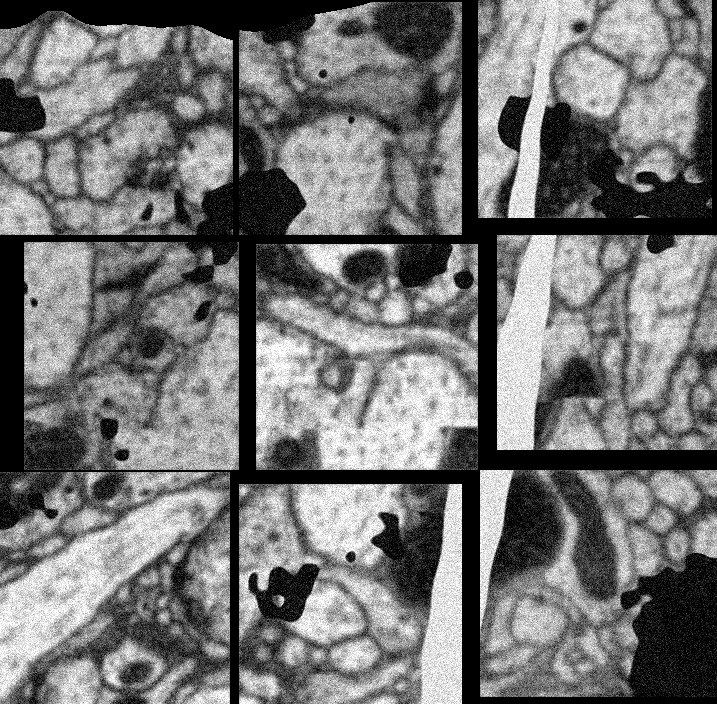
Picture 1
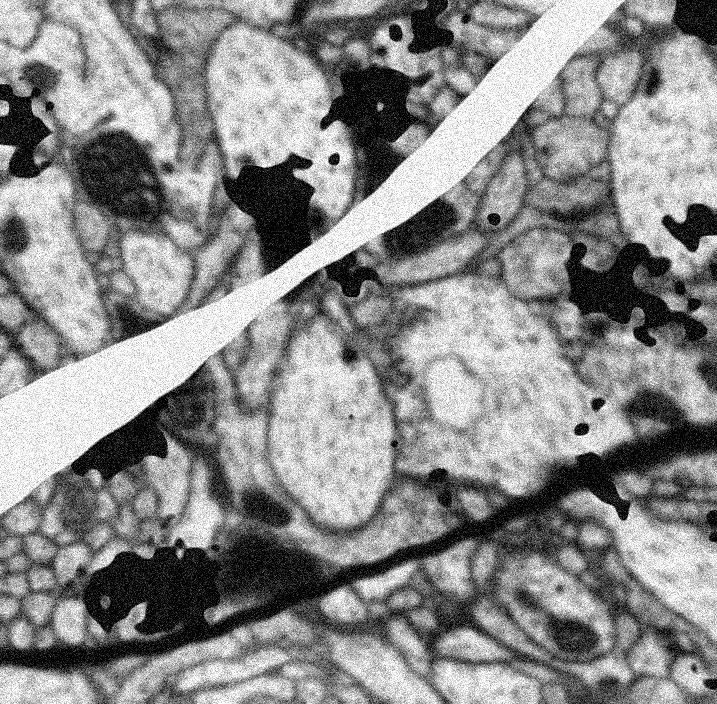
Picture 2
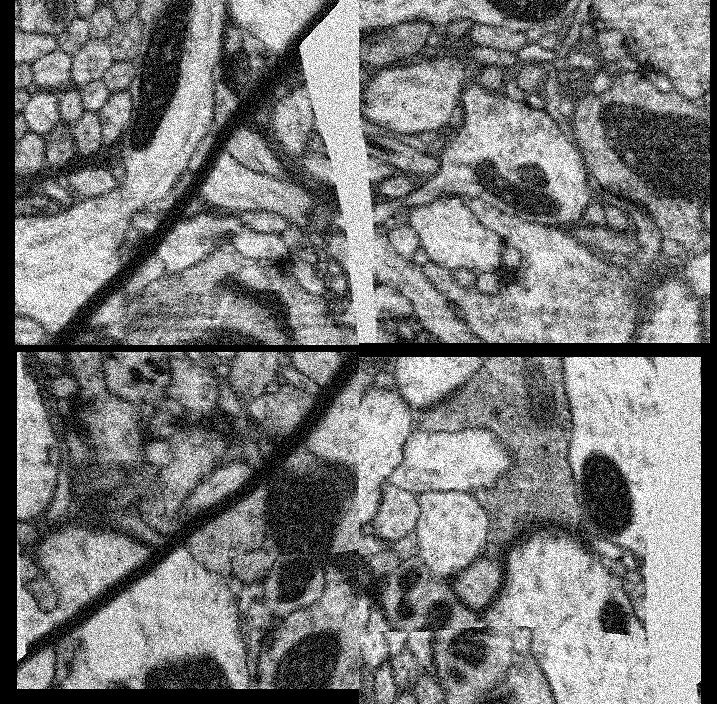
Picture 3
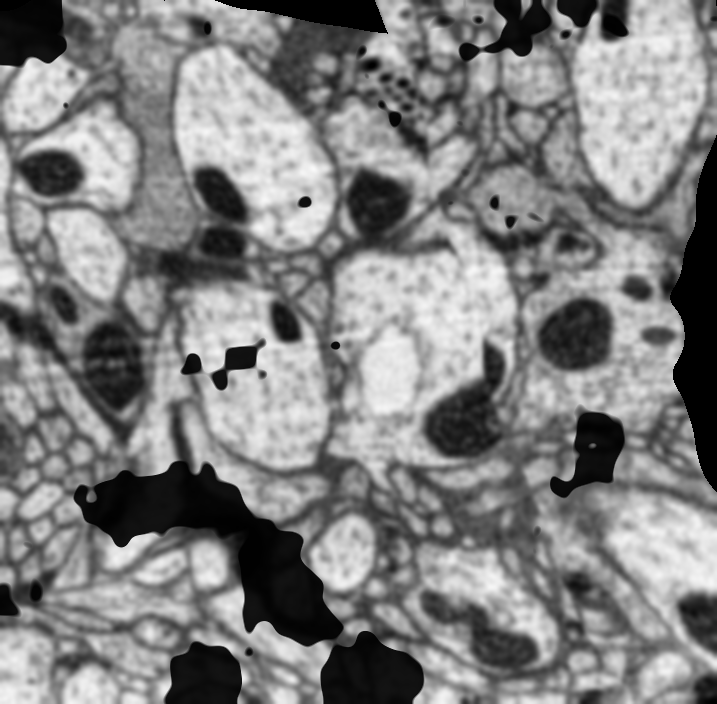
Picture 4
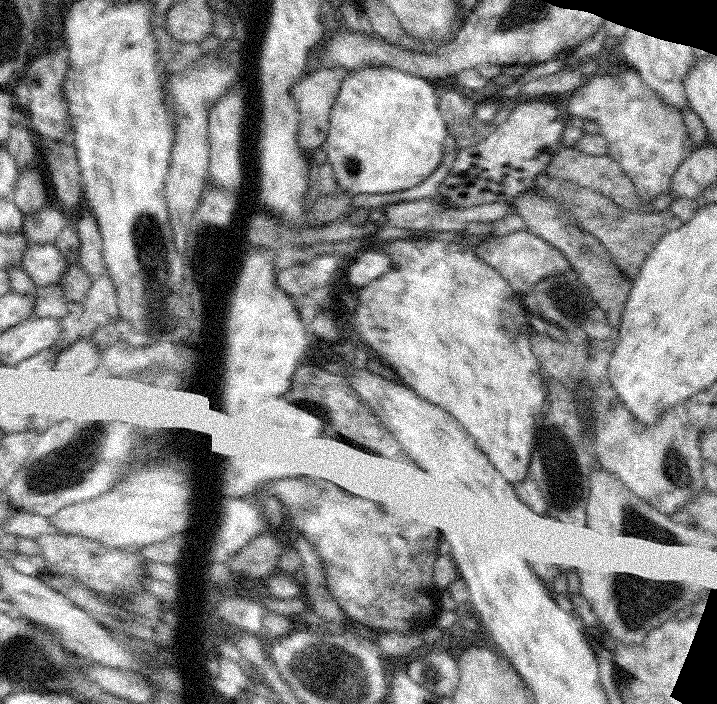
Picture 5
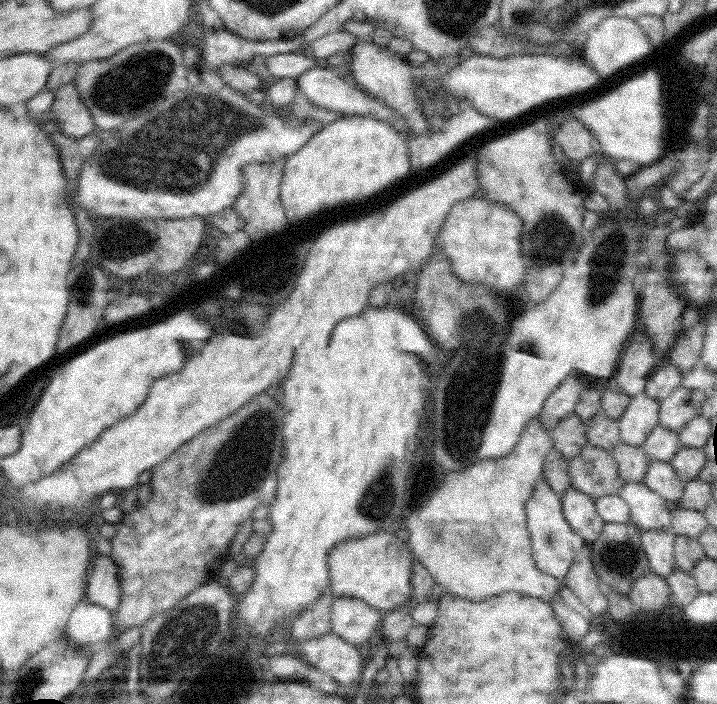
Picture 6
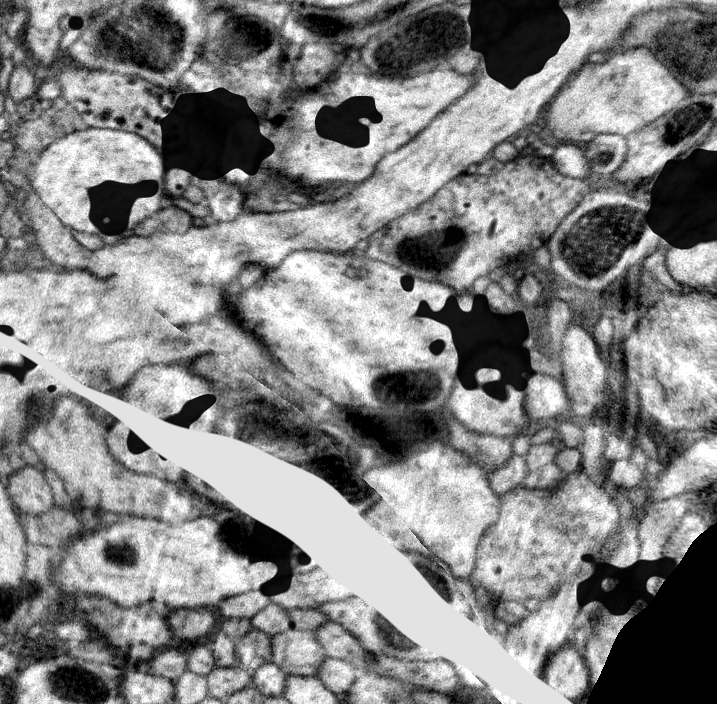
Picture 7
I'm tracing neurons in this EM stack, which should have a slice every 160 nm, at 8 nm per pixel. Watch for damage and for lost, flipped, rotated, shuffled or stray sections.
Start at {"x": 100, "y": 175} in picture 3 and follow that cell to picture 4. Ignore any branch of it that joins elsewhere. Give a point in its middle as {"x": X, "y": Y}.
{"x": 121, "y": 600}

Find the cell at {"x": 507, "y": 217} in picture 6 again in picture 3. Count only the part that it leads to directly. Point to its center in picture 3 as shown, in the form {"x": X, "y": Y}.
{"x": 453, "y": 540}

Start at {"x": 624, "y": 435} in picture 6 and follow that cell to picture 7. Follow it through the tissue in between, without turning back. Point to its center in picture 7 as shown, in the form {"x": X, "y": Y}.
{"x": 221, "y": 683}

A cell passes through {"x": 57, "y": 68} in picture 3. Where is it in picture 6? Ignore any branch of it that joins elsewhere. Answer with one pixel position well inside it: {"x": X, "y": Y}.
{"x": 661, "y": 479}

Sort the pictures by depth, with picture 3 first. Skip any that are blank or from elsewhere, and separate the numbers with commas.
3, 4, 2, 1, 5, 7, 6

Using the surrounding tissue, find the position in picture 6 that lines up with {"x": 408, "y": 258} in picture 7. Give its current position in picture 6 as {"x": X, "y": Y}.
{"x": 273, "y": 431}

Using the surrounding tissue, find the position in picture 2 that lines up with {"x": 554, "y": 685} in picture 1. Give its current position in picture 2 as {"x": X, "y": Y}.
{"x": 213, "y": 702}

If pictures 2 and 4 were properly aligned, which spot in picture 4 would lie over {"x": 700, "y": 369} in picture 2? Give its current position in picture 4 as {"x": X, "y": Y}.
{"x": 636, "y": 294}

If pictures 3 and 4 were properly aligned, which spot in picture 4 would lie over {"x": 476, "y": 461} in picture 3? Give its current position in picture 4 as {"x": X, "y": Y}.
{"x": 80, "y": 159}

